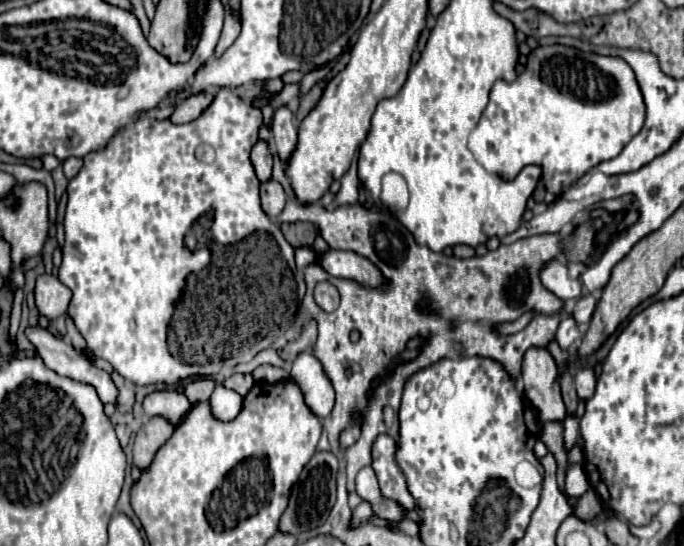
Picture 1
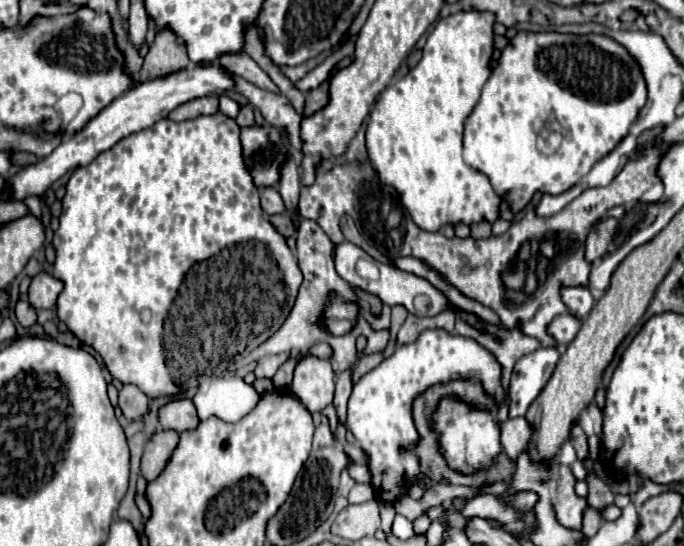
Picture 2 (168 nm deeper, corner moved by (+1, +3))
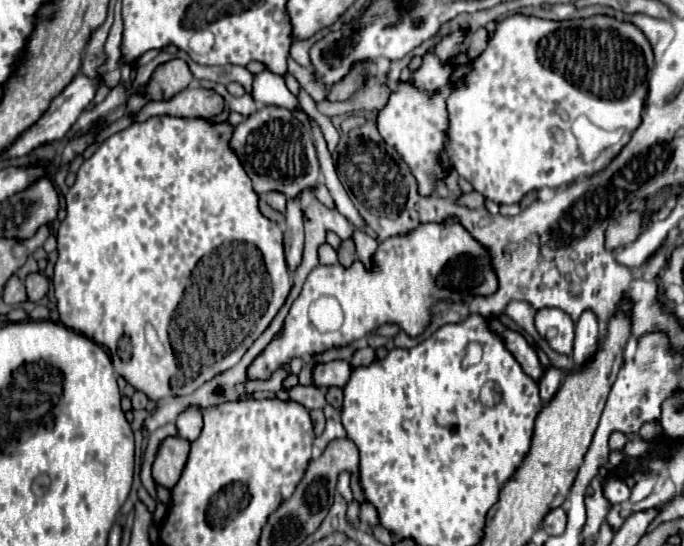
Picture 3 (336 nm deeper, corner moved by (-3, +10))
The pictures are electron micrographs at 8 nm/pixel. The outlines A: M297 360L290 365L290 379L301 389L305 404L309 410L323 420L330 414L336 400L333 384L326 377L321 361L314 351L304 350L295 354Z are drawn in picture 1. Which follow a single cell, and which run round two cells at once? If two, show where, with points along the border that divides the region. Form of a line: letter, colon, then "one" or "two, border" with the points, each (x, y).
A: one

